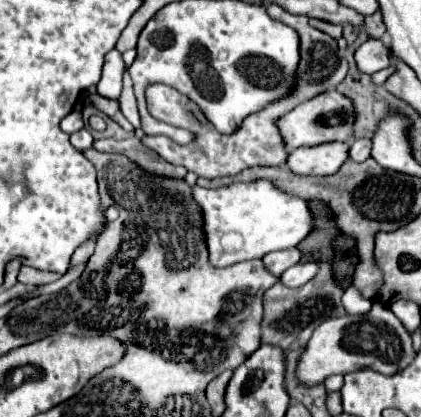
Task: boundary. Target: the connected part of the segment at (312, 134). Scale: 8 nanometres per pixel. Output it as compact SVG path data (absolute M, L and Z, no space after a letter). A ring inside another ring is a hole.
M332 89L296 105L292 111L288 111L284 117L276 121L276 127L282 135L286 149L292 151L296 147L314 147L328 141L348 141L352 137L352 123L354 109L350 99Z

